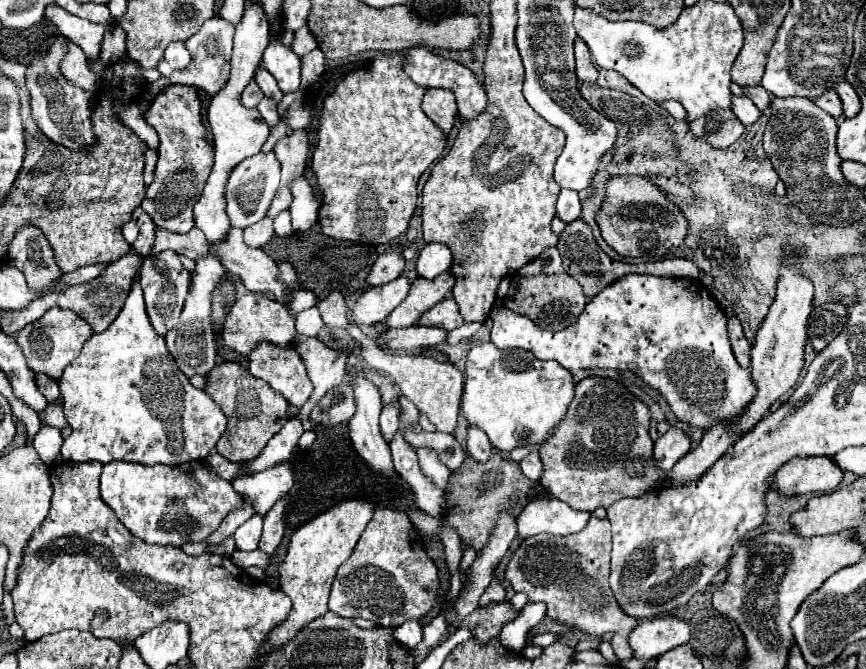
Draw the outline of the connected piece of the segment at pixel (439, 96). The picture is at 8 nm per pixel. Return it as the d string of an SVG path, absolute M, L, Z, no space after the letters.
M428 89L422 101L422 111L444 135L448 135L454 125L454 115L458 113L454 93L448 89Z

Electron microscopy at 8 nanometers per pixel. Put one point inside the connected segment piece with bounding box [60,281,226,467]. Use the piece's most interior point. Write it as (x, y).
(126, 400)

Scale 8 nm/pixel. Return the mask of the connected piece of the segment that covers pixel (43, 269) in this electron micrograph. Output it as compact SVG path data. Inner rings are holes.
M24 225L16 231L14 239L8 245L8 257L12 265L18 267L26 275L26 281L34 291L42 291L42 287L50 287L58 275L58 265L54 263L50 245L42 233L42 229L34 225Z

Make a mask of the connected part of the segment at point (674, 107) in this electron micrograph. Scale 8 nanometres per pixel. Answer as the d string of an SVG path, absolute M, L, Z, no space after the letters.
M674 100L659 102L655 101L661 107L669 107L670 114L674 117L675 120L682 120L686 115L685 109L682 107L680 103Z

